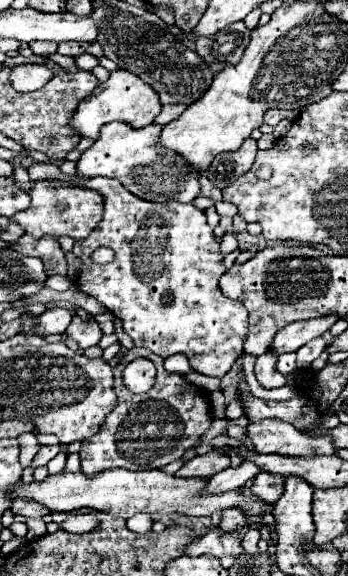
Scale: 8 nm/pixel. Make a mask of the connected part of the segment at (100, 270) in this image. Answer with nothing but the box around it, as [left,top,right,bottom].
[73,177,247,377]

